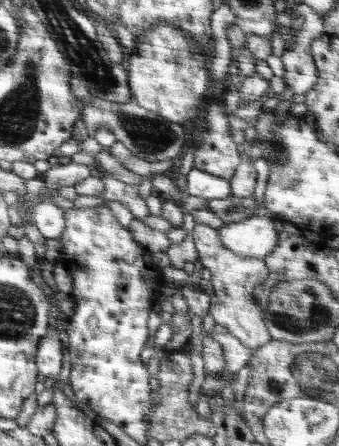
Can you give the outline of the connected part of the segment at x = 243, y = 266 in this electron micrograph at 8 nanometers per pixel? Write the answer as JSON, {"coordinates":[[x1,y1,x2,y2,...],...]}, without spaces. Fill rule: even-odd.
{"coordinates":[[193,223,192,237,194,237,197,260,200,260,203,268,211,272,211,303,209,314,215,319,216,324,221,324,240,340,244,348,258,348,270,341,271,336,264,325,266,310,256,303,254,290,260,286,270,269,263,258,242,256,234,253,232,249,220,241,218,229,211,228,204,223]]}

